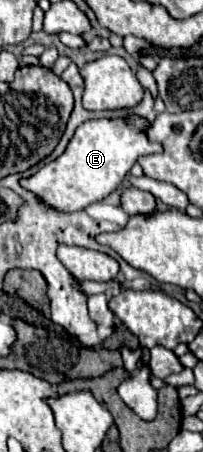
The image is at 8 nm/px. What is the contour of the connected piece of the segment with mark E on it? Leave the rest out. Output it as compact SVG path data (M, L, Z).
M130 117L130 121L116 119L92 119L80 125L74 137L68 141L64 153L40 167L34 175L20 179L20 185L34 193L44 205L54 211L74 213L84 209L86 205L104 199L110 195L126 177L130 167L136 163L140 155L160 153L162 145L150 143L144 135L144 127L148 125L146 119Z

